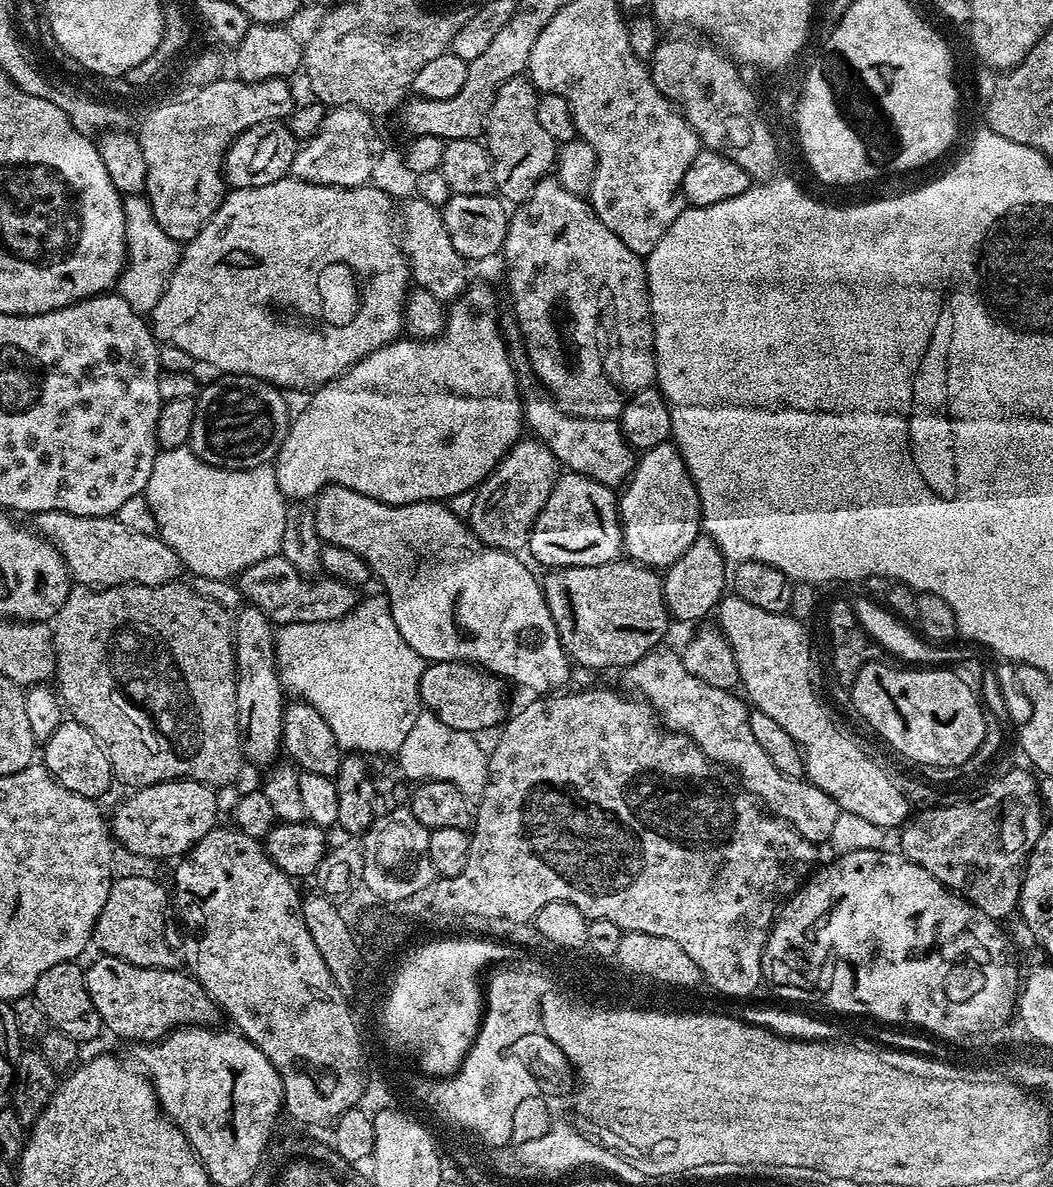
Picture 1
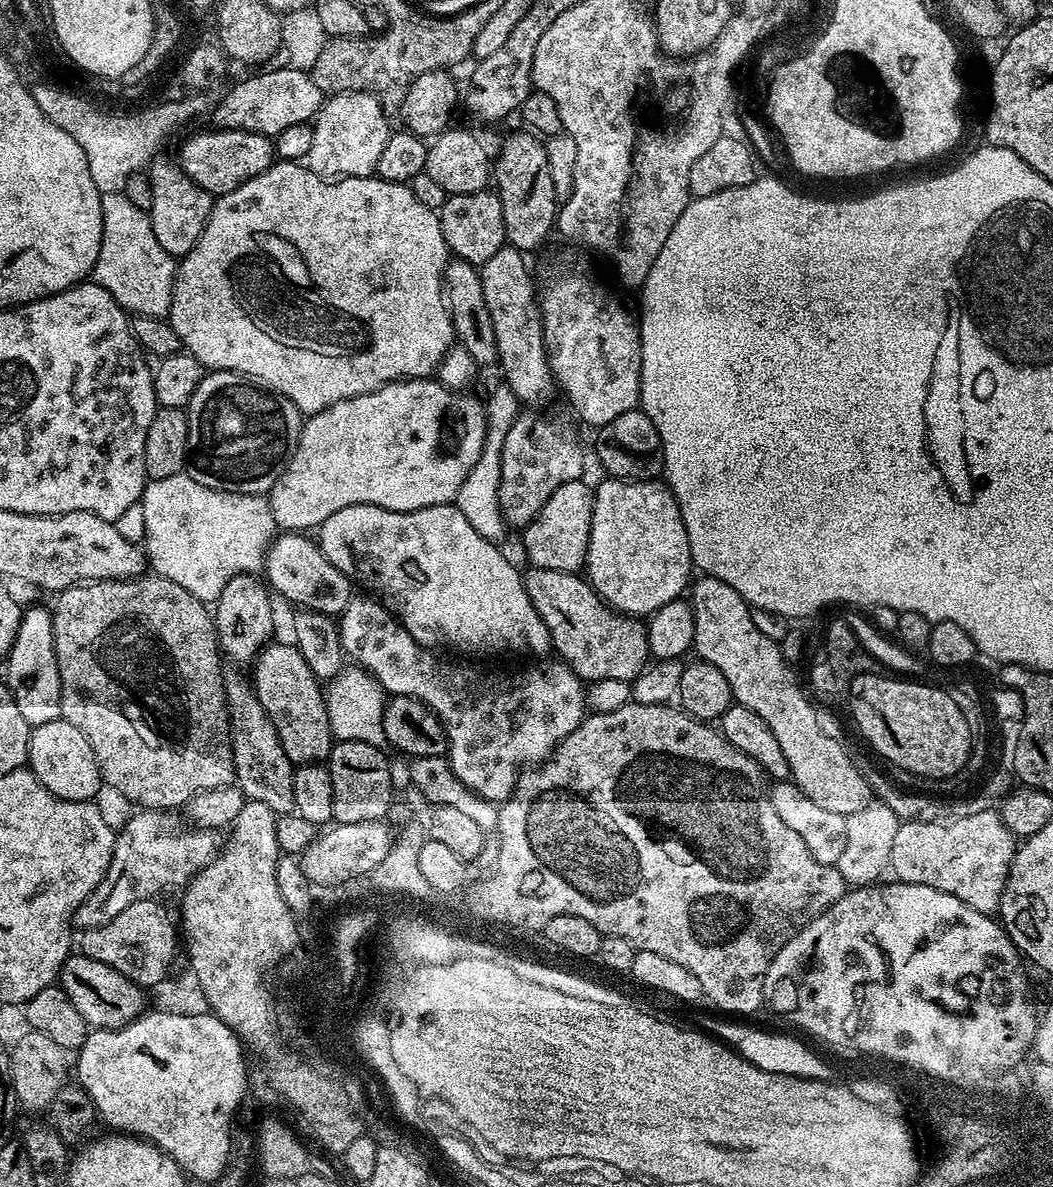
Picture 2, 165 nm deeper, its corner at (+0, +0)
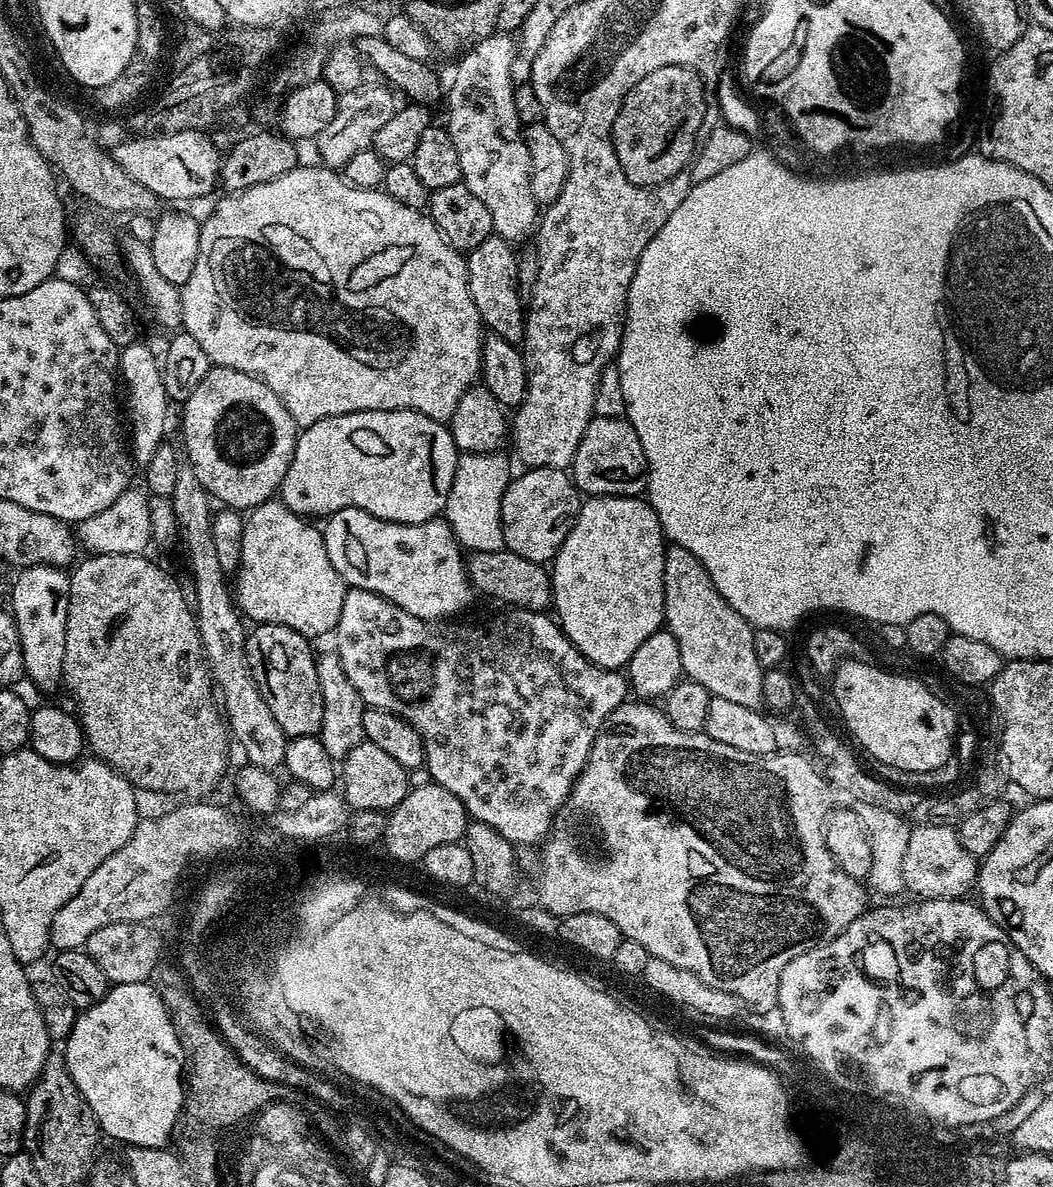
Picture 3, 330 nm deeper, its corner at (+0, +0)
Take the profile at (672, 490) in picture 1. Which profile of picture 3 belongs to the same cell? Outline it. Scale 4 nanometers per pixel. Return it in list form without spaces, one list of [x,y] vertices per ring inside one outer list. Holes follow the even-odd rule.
[[[598,496],[588,498],[580,505],[580,515],[576,517],[576,524],[570,530],[566,542],[560,547],[559,554],[550,564],[550,579],[552,582],[552,604],[556,608],[555,615],[564,633],[570,638],[570,642],[582,653],[592,664],[609,670],[620,670],[631,663],[635,651],[648,638],[661,631],[664,624],[664,554],[666,551],[666,537],[664,528],[656,511],[647,499],[640,496]]]

